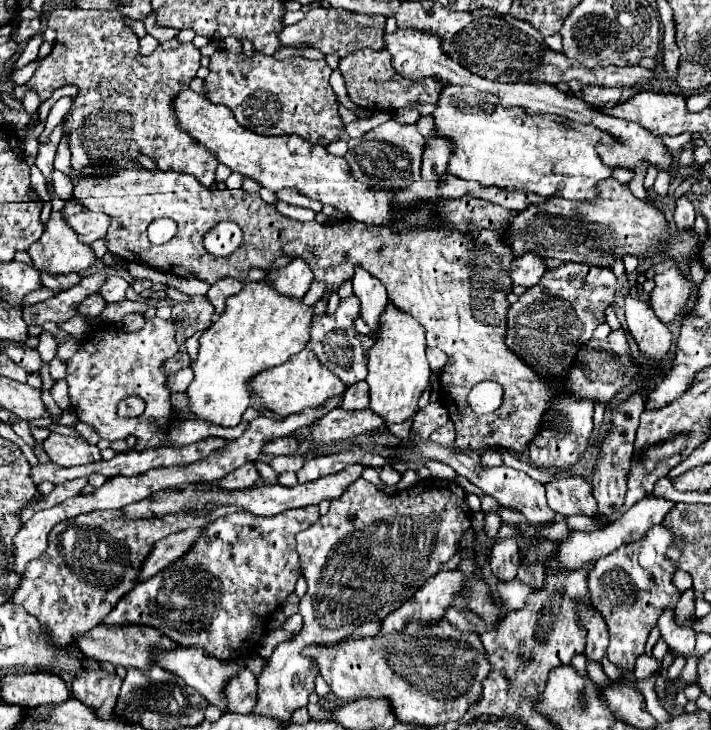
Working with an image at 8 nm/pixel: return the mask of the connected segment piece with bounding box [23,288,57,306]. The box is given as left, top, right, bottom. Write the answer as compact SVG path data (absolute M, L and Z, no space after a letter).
M42 288L30 292L24 298L23 306L30 306L38 302L42 302L52 296L55 296L57 293L50 289Z

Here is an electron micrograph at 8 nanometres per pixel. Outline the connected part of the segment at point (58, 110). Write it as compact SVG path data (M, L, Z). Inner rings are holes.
M63 96L55 102L47 117L45 128L39 136L39 143L47 140L48 136L52 133L52 130L60 124L63 117L67 114L70 106L71 98L68 96Z

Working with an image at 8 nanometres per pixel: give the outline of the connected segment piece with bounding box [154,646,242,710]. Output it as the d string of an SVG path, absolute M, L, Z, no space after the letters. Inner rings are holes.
M176 646L170 652L156 652L154 654L154 664L184 678L186 684L190 684L192 688L196 688L210 704L218 706L220 710L226 710L226 696L222 696L222 688L226 688L226 680L230 680L230 676L238 670L242 670L242 660L228 660L228 662L220 662L214 656L206 654L202 648L198 646Z

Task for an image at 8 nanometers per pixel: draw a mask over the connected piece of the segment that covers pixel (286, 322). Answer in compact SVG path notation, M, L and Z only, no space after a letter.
M266 280L248 282L242 286L238 294L228 296L226 310L220 316L216 316L214 324L200 336L200 354L198 354L198 360L192 364L194 380L186 392L190 400L190 410L198 418L210 420L212 424L238 426L244 410L250 404L250 396L252 396L248 388L250 378L254 378L262 370L284 364L290 356L304 350L306 342L310 340L308 332L310 332L312 314L314 314L312 306L306 306L302 300L282 296L274 286L266 284Z

